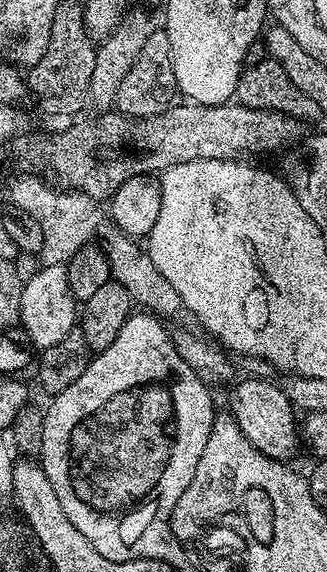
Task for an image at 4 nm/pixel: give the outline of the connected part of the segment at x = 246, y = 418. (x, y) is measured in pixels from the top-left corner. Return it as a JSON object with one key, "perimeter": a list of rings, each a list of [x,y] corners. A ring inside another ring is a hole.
{"perimeter":[[[250,377],[242,381],[230,393],[229,416],[233,418],[240,431],[248,439],[253,449],[259,449],[265,457],[273,461],[289,462],[289,457],[300,449],[300,425],[294,416],[296,410],[286,398],[285,388],[281,384],[273,385],[270,381],[261,381],[258,377]]]}

